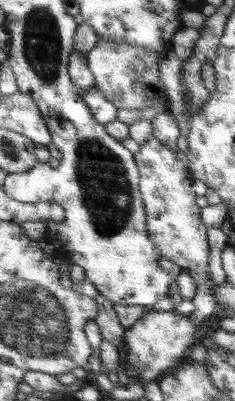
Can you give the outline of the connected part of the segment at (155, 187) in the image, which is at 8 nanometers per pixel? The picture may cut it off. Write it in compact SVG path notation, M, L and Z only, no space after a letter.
M154 135L150 136L148 142L142 144L140 150L137 153L133 153L133 156L140 174L139 190L144 200L149 240L157 247L162 257L180 266L182 271L186 270L194 279L194 282L196 282L196 286L198 286L197 292L192 299L195 308L189 316L195 328L199 331L202 320L217 311L219 307L214 299L214 295L212 295L212 287L210 287L212 286L210 274L208 274L210 246L208 246L206 235L207 228L200 217L201 208L195 204L196 195L192 191L193 177L184 162L176 157L177 152L174 152L172 149L168 150L168 147L158 142Z

